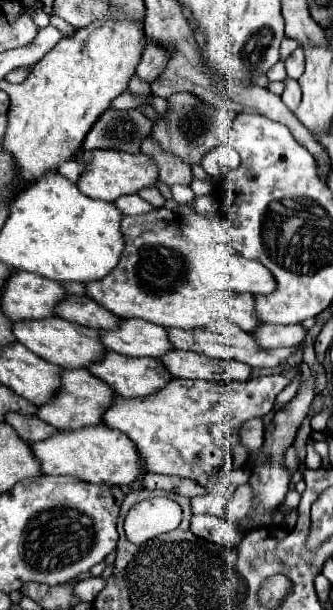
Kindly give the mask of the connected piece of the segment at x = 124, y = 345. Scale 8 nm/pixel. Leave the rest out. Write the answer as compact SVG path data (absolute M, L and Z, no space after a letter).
M137 318L123 320L119 330L101 330L101 340L107 350L133 358L161 358L165 352L173 350L163 326Z

